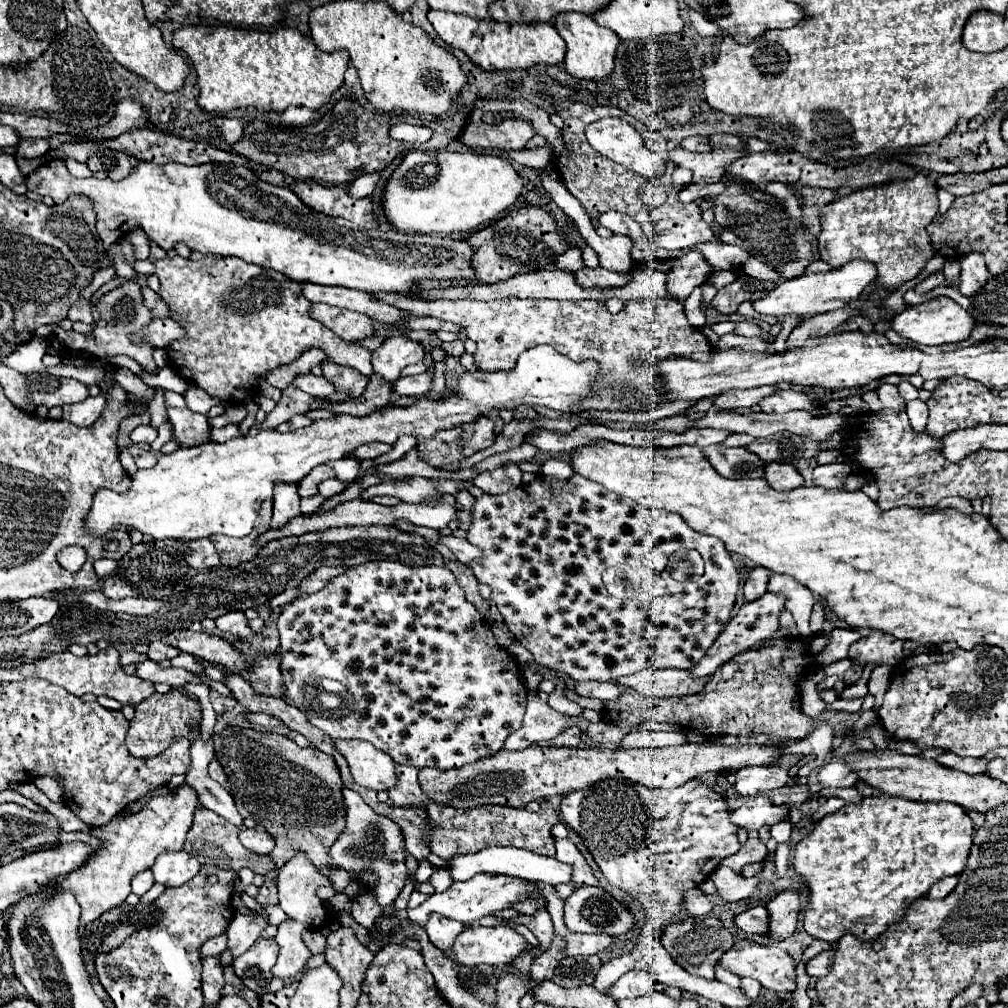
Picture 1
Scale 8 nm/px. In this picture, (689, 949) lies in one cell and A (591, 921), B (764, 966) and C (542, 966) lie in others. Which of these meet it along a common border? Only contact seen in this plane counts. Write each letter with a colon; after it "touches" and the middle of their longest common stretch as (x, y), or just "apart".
A: apart
B: touches (725, 951)
C: apart

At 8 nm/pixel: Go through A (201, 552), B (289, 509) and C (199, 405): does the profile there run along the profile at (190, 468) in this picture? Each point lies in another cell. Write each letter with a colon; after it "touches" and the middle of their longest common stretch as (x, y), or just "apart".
A: touches (199, 539)
B: touches (281, 484)
C: apart

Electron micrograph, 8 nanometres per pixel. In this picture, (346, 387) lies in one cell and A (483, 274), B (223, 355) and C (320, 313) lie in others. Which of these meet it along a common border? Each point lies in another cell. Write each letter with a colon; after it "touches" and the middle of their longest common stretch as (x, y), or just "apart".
A: apart
B: touches (348, 367)
C: apart

